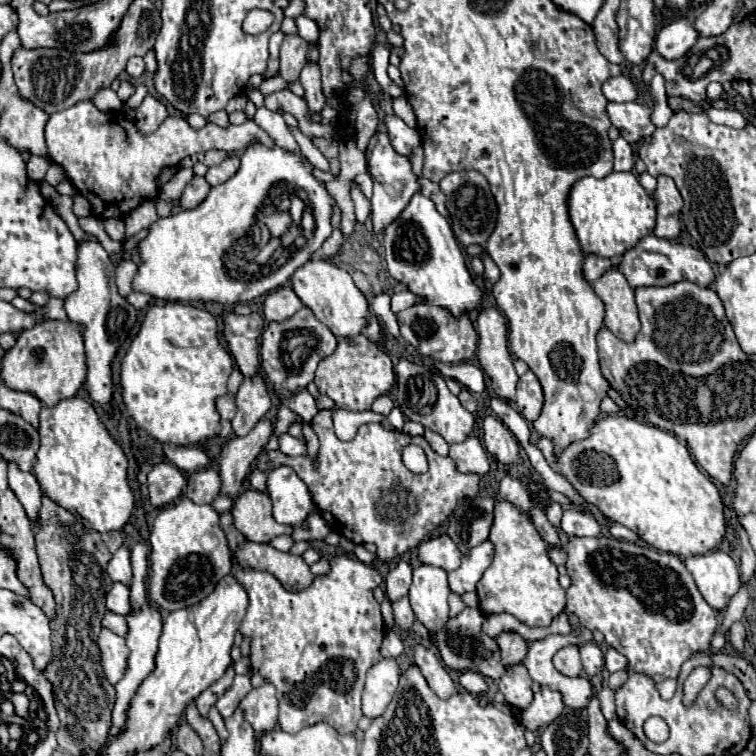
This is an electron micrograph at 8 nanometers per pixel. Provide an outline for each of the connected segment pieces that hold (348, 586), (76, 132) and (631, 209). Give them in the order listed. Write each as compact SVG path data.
M339 555L331 559L331 573L315 577L313 585L305 591L287 591L273 575L267 571L243 571L233 563L233 575L245 587L249 595L249 609L241 621L241 633L251 637L251 663L253 671L263 675L265 681L277 687L279 699L279 727L287 733L297 733L299 729L325 721L339 733L355 733L357 721L361 719L361 693L365 683L365 673L379 659L379 647L385 635L379 603L375 601L371 589L381 585L381 575L375 567L369 567L355 557Z
M79 101L61 113L53 113L45 127L45 139L51 161L61 165L77 193L91 203L93 217L101 221L111 217L125 219L143 201L157 199L159 187L155 179L161 169L177 165L189 155L209 149L237 153L253 141L273 145L273 139L253 121L229 127L207 123L201 129L193 129L185 117L167 117L155 133L141 135L135 121L129 121L123 111L103 113L93 101Z
M611 173L603 179L583 177L569 195L569 215L577 231L583 251L601 257L621 257L629 247L635 247L655 227L657 205L653 197L639 185L637 175Z

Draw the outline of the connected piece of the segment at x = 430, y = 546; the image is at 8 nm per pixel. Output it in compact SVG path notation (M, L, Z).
M435 535L419 545L419 559L421 563L443 567L449 573L459 567L461 551L449 535Z

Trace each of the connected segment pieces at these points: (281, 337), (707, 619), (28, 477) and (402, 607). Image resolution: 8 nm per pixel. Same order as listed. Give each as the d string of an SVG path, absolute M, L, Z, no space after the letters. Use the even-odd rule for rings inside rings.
M309 307L297 311L297 315L285 319L285 323L267 323L261 335L261 369L271 381L273 389L283 397L291 397L313 381L315 367L321 359L329 357L337 347L335 335L315 319Z
M573 537L567 545L565 545L565 551L567 551L567 573L571 577L571 587L567 589L567 607L565 607L565 613L567 615L577 615L581 625L585 625L587 629L599 629L603 635L605 635L605 643L613 649L617 649L621 655L625 655L629 659L629 667L619 671L619 673L613 673L609 677L609 689L619 689L625 679L627 679L627 673L629 671L639 671L639 673L645 673L649 675L651 679L655 681L663 681L667 677L673 677L677 679L679 675L679 669L681 665L695 653L707 653L709 647L711 647L711 639L713 639L713 633L717 629L717 617L715 617L715 611L705 603L705 599L701 597L691 573L687 571L687 567L683 565L683 561L677 557L677 555L671 555L671 553L663 553L663 551L653 551L651 547L639 547L635 543L627 543L627 541L619 541L615 537Z
M9 461L9 487L15 491L17 499L25 507L29 519L37 519L41 507L41 489L33 473L23 473L17 463Z
M401 597L401 599L393 601L393 613L395 613L395 623L399 629L409 629L415 621L413 609L409 605L409 597Z

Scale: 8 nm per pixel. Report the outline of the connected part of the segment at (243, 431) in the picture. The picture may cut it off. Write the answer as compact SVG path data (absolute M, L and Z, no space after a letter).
M261 373L253 377L243 377L243 383L237 393L237 415L233 417L235 435L247 435L253 425L265 417L271 409L271 397L267 391L267 383Z

